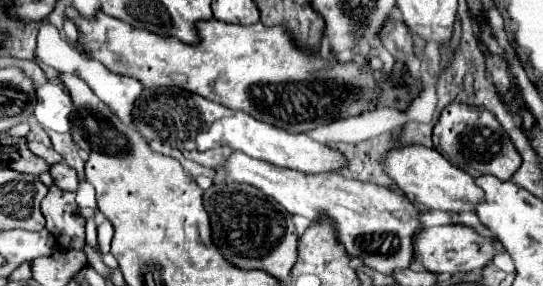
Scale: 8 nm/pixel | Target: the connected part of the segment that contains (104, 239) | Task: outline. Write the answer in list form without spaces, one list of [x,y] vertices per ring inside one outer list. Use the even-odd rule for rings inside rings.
[[[106,220],[97,229],[97,239],[101,253],[107,254],[110,252],[111,241],[114,235],[114,228],[110,221]]]

